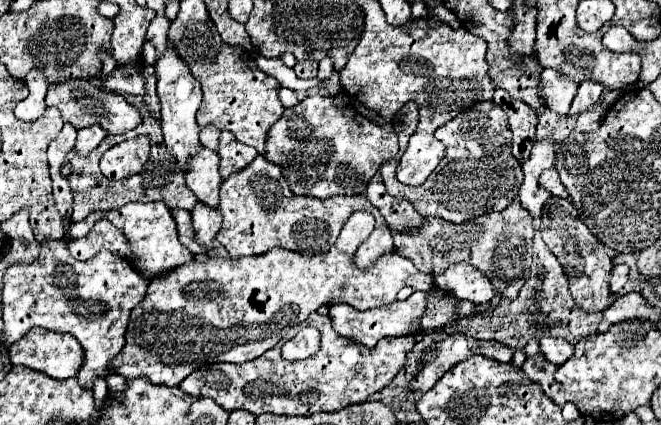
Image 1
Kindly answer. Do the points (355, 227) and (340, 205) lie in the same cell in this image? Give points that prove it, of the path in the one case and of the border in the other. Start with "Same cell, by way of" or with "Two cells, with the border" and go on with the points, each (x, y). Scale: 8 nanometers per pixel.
Two cells, with the border (334, 245), (348, 218), (354, 212), (370, 212), (375, 218), (374, 231), (360, 245), (355, 255)

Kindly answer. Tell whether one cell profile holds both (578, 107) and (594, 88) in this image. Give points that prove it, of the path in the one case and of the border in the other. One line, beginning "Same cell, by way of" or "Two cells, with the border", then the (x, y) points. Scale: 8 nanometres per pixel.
Same cell, by way of (584, 93)

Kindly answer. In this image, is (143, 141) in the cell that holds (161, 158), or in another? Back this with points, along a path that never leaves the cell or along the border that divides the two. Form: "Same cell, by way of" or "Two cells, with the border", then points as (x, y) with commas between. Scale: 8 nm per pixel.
Two cells, with the border (99, 163), (102, 174), (108, 180), (120, 181), (139, 174), (146, 168), (148, 160), (151, 158), (150, 136)

